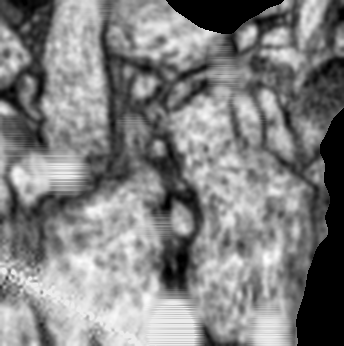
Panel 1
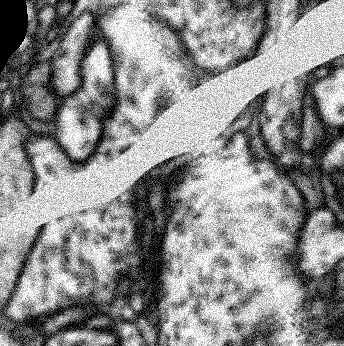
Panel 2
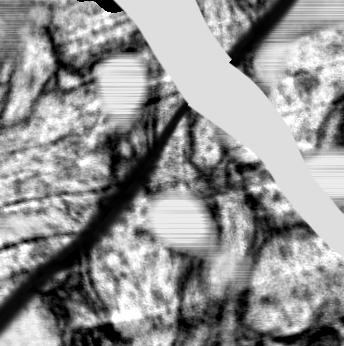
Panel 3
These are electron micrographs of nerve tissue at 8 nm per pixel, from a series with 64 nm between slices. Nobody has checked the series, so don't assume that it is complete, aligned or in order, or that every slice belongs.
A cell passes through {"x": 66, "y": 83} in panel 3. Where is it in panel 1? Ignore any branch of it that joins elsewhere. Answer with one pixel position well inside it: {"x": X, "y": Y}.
{"x": 178, "y": 94}

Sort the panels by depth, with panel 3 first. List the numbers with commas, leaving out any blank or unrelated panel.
3, 1, 2

